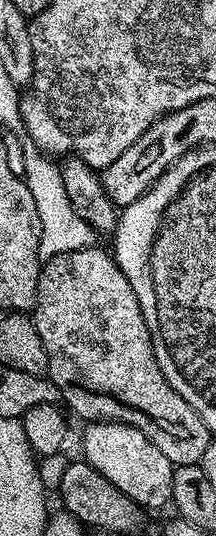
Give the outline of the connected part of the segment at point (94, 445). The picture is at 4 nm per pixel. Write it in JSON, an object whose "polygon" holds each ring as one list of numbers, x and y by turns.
{"polygon":[[94,421,86,424,85,438,81,445,85,448,84,460,88,461,92,469,97,469,123,495,132,501,144,503,153,501,156,497,171,498,171,479,173,478,174,464,139,431,130,425,122,425,120,421]]}

